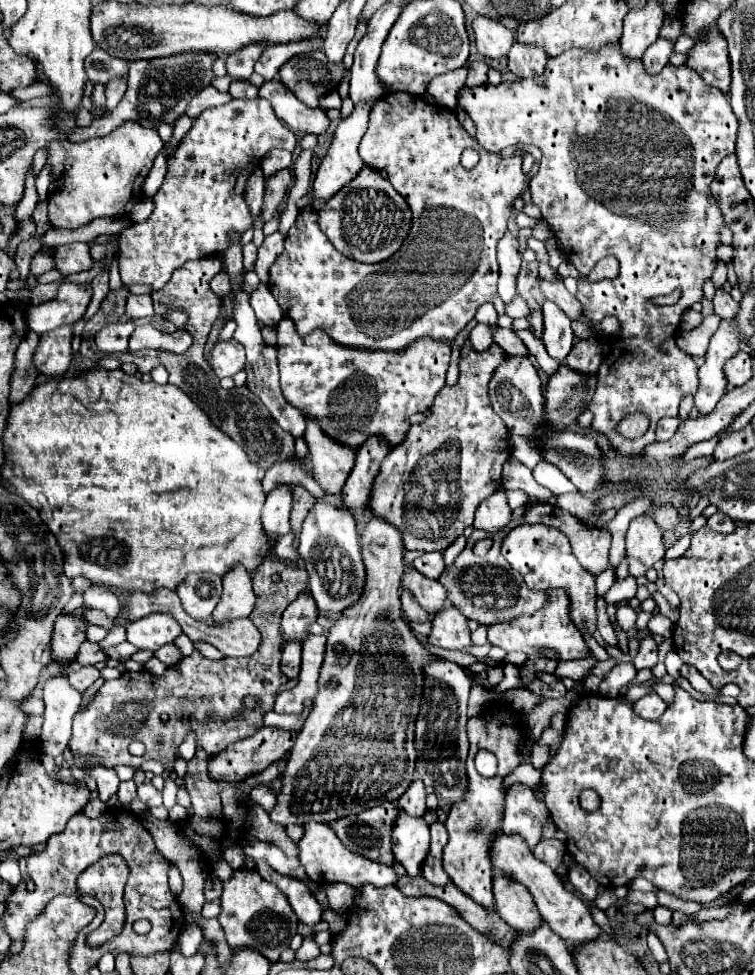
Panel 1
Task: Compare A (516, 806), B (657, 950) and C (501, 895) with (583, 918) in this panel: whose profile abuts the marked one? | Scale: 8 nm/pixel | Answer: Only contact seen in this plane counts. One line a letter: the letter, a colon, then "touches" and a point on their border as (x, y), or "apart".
A: touches (519, 836)
B: apart
C: touches (527, 890)

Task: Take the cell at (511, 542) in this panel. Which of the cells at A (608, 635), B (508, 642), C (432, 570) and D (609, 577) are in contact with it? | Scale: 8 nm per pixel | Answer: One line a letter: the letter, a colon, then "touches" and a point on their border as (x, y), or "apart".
A: touches (596, 613)
B: touches (560, 587)
C: apart
D: touches (595, 585)

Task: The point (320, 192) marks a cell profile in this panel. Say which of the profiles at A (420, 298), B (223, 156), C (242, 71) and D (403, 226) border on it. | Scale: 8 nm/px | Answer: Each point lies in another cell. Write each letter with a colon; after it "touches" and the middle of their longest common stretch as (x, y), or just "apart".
A: touches (364, 134)
B: apart
C: apart
D: touches (345, 184)

